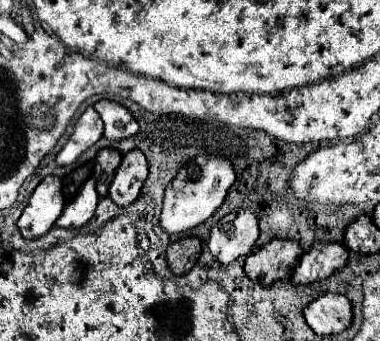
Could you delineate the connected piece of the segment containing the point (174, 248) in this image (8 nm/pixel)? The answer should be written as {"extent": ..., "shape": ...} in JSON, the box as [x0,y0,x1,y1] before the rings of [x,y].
{"extent":[166,236,202,276],"shape":[[[194,236],[182,238],[174,244],[170,244],[168,252],[166,252],[170,270],[176,276],[182,276],[182,274],[190,272],[194,268],[196,260],[200,258],[200,248],[202,248],[202,242],[200,242],[200,238],[194,238]]]}

